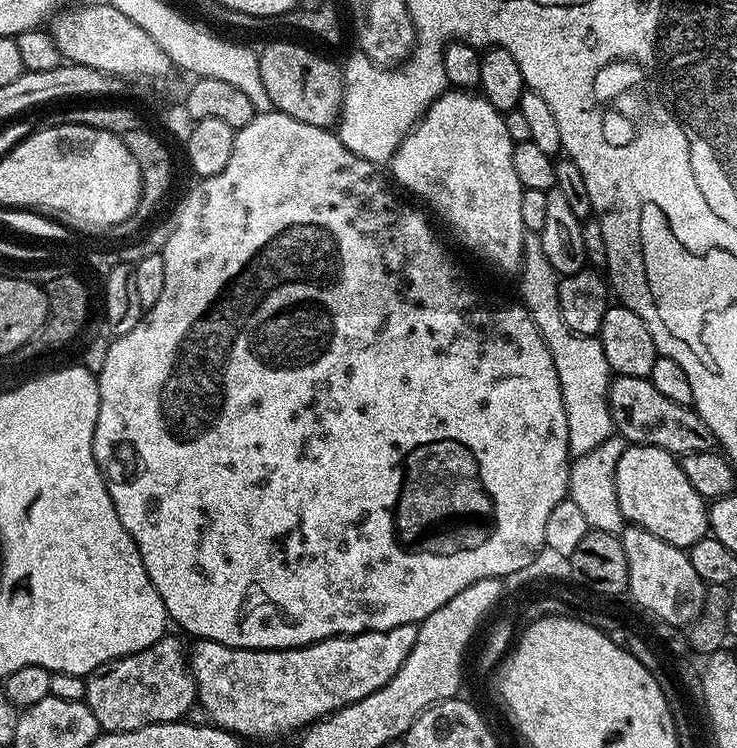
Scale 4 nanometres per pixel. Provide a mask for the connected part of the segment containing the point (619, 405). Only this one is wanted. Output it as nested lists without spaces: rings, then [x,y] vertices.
[[[616,376],[608,388],[608,405],[615,431],[629,445],[658,446],[673,454],[711,452],[717,447],[714,434],[697,414],[695,407],[670,402],[666,394],[654,390],[651,379],[643,376]]]

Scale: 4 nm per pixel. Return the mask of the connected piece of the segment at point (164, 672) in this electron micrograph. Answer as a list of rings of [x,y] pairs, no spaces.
[[[165,634],[154,646],[106,662],[86,678],[84,703],[93,711],[104,732],[129,732],[151,724],[183,721],[197,703],[186,644],[179,635]]]

